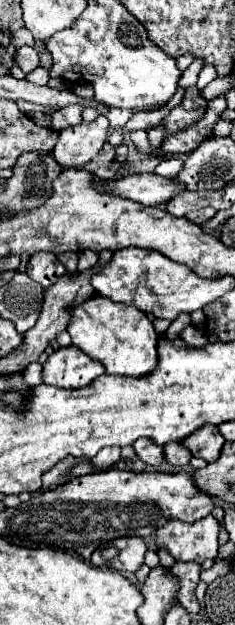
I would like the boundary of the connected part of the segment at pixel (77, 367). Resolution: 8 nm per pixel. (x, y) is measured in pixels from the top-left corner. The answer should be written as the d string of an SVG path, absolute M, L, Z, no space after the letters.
M71 344L55 350L47 358L43 364L43 384L57 388L83 388L103 372L105 370L99 362L93 362L87 354Z

